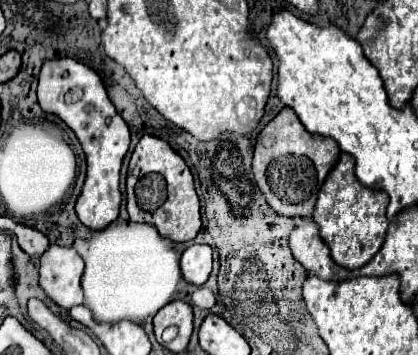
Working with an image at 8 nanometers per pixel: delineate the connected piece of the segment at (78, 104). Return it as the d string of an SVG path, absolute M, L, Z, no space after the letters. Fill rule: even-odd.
M55 58L43 64L37 96L43 112L59 116L77 134L87 156L87 178L75 204L79 220L91 230L107 228L113 220L117 220L121 206L119 170L123 156L129 150L129 128L125 120L111 104L97 72L73 58Z

